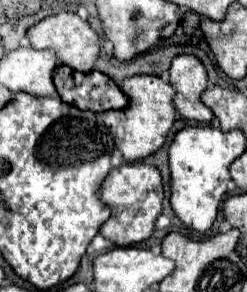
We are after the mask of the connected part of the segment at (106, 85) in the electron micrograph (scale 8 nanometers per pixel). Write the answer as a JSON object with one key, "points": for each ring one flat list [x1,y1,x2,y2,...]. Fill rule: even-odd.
{"points":[[64,65,54,69,52,81,60,99,82,111,104,113,110,109,124,109,128,97,118,89,118,85,100,71,76,73]]}

